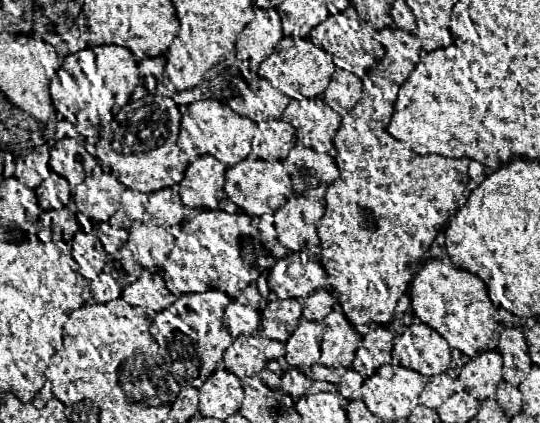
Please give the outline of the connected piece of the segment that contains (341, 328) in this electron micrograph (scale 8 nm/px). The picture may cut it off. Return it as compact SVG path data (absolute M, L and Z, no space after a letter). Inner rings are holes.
M339 312L327 314L323 324L325 324L325 338L319 362L325 368L349 366L355 360L357 346L361 344L359 332L349 324L345 314Z

